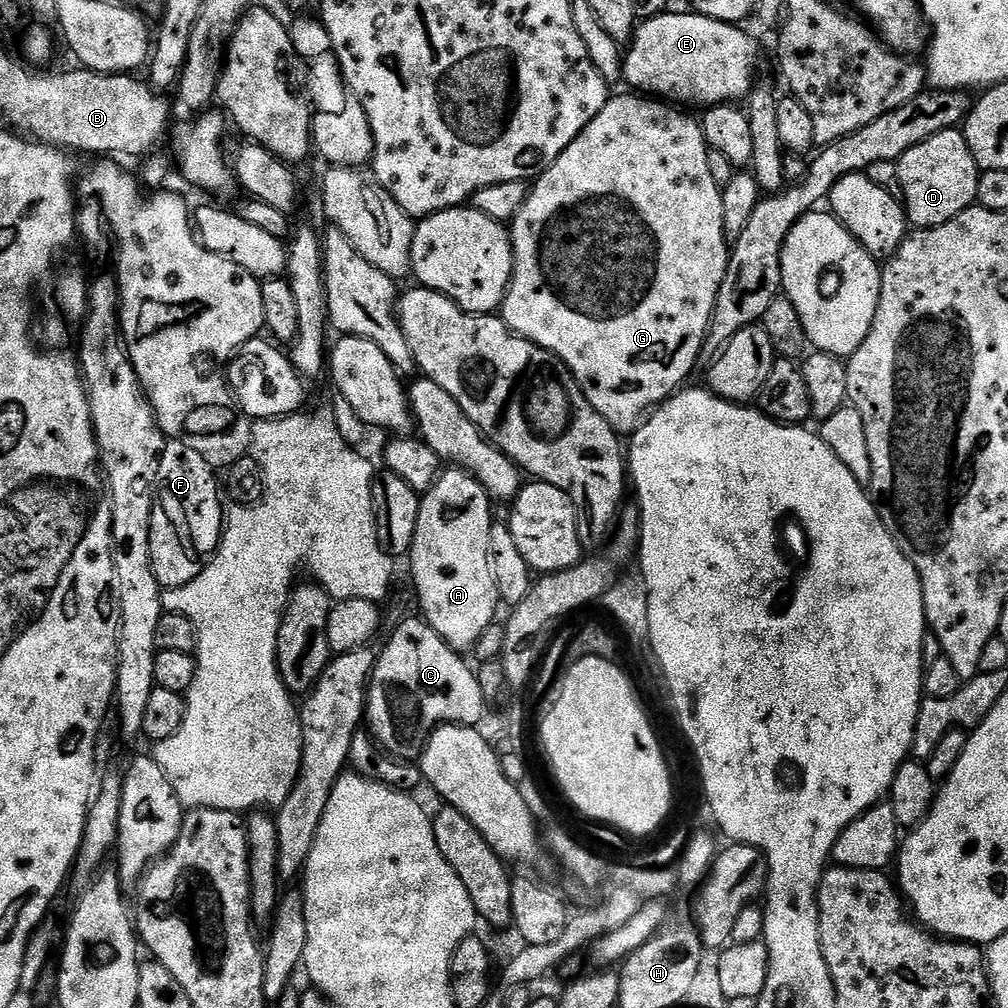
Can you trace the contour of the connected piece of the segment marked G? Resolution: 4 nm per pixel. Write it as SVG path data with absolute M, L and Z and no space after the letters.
M644 94L628 95L632 96L613 95L609 98L604 109L594 118L594 122L590 122L590 126L586 126L586 130L582 130L582 134L578 134L578 138L574 142L570 142L570 146L566 146L564 153L550 167L544 169L539 176L535 177L528 197L524 199L524 205L520 207L518 214L510 222L510 235L512 238L512 281L508 284L508 293L505 294L502 305L502 318L508 324L508 327L519 334L519 336L524 336L530 342L542 346L547 352L553 352L572 371L572 376L578 382L582 394L586 394L590 406L594 406L594 410L598 410L598 414L602 414L604 421L617 434L631 433L651 413L653 408L663 404L669 396L673 395L685 383L683 380L695 370L696 364L699 365L701 363L700 352L704 349L704 340L708 337L708 327L710 327L714 302L718 298L718 290L722 286L722 278L726 274L728 253L730 251L730 241L724 236L724 227L722 226L722 190L714 182L714 178L710 178L710 166L708 165L708 153L710 149L708 143L704 141L704 129L701 121L697 117L695 120L694 117L687 116L684 113L687 111L681 110L671 103L661 102L659 99L649 98Z

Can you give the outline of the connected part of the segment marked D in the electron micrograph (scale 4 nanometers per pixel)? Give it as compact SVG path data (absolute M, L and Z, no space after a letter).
M959 127L942 130L926 142L906 150L898 161L900 196L909 225L917 229L933 228L950 222L958 214L976 204L981 169Z

